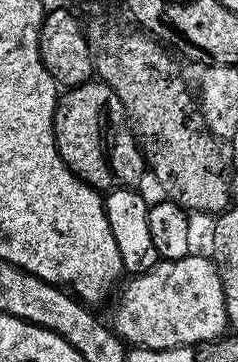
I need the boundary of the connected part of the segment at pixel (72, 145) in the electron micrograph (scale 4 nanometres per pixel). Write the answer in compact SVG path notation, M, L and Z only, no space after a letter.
M90 80L68 87L57 99L53 131L57 151L67 168L98 192L119 186L136 187L145 174L145 166L147 170L147 158L145 162L141 155L142 143L129 125L123 100L115 96L106 82Z

